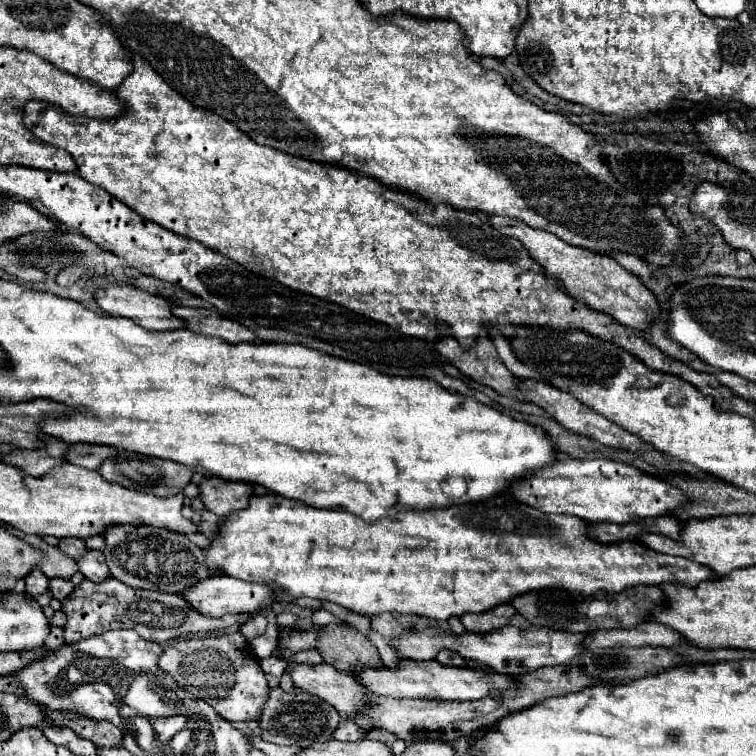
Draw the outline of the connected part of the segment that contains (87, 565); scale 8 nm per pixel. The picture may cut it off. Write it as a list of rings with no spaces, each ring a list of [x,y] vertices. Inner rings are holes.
[[[87,550],[87,556],[83,556],[83,560],[75,560],[79,566],[79,572],[93,582],[103,582],[109,576],[107,564],[105,564],[105,556],[103,552],[97,550]]]

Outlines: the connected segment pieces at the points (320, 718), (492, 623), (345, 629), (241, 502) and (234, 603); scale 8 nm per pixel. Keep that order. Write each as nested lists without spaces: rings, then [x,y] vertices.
[[[271,688],[267,694],[267,704],[263,706],[257,724],[265,742],[281,746],[297,744],[301,748],[307,748],[313,742],[327,742],[333,738],[333,732],[339,724],[339,712],[335,712],[335,708],[331,708],[331,704],[327,704],[325,700],[309,696],[303,690],[283,692],[281,688]]]
[[[503,604],[495,608],[495,612],[479,612],[479,614],[467,614],[459,620],[463,626],[471,632],[491,632],[497,628],[503,628],[509,624],[509,618],[515,614],[515,608],[511,604]]]
[[[327,624],[319,630],[317,650],[323,656],[323,662],[329,662],[337,670],[353,674],[363,664],[381,664],[377,648],[357,628],[349,624]]]
[[[217,476],[203,478],[199,482],[199,494],[207,510],[215,512],[219,518],[247,508],[247,502],[253,494],[249,484],[243,482],[229,482]]]
[[[219,576],[201,580],[181,594],[185,602],[203,616],[219,618],[223,614],[255,614],[263,602],[271,600],[271,590],[261,584],[249,584],[237,578]]]

